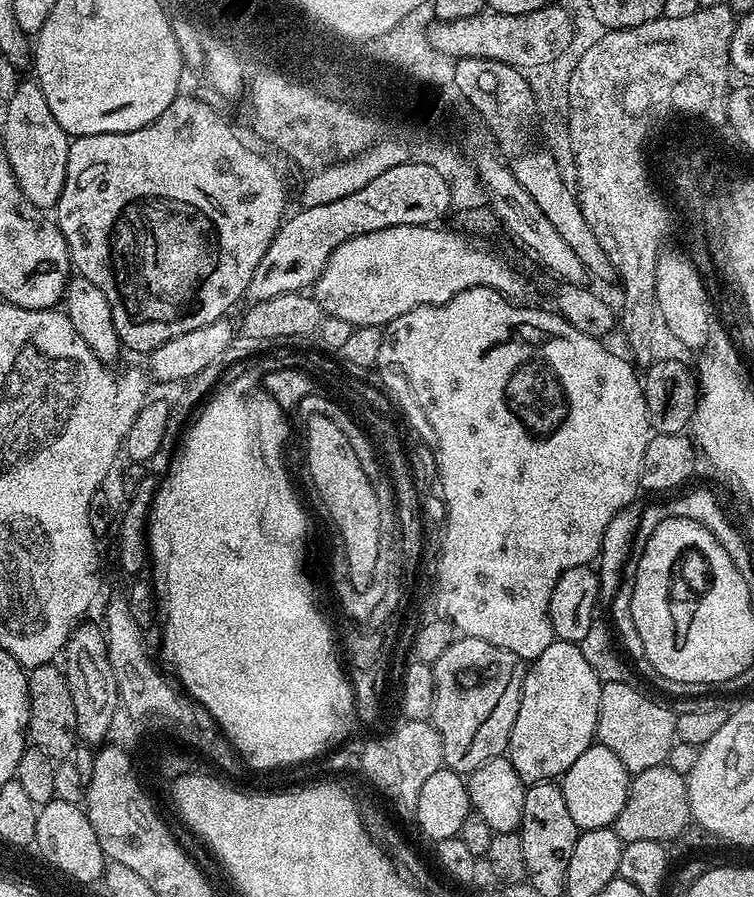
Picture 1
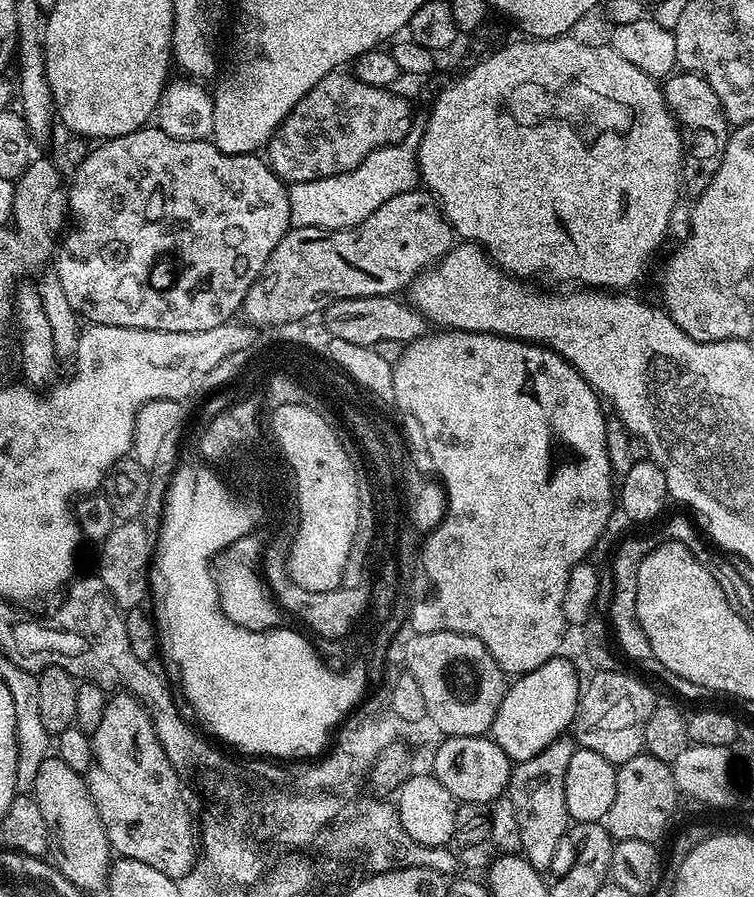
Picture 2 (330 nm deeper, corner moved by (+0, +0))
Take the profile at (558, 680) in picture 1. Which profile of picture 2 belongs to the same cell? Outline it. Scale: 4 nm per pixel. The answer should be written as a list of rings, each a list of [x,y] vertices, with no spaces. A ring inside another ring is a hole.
[[[557,658],[538,666],[538,670],[517,675],[509,683],[508,693],[502,698],[502,706],[498,706],[490,733],[491,739],[509,760],[519,762],[534,758],[538,750],[546,750],[550,742],[573,727],[582,691],[582,680],[579,679],[577,669],[570,661]]]

